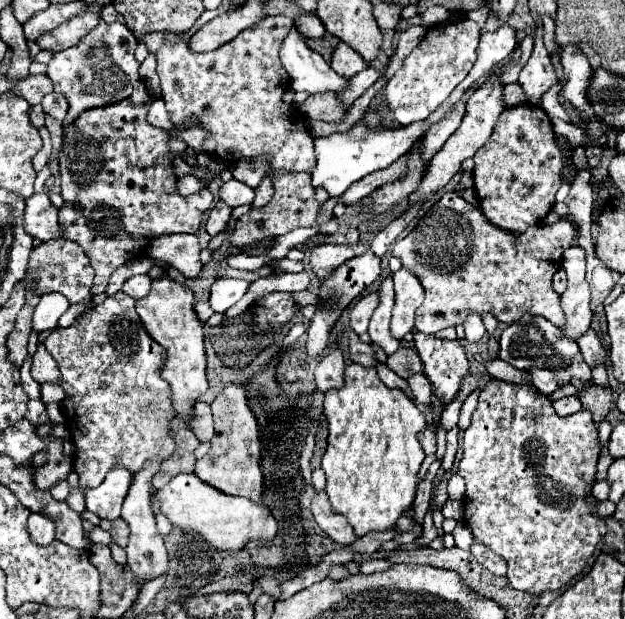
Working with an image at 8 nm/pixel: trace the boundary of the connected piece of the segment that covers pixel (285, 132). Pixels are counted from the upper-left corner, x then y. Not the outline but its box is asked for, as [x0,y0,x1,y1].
[157,17,315,209]

